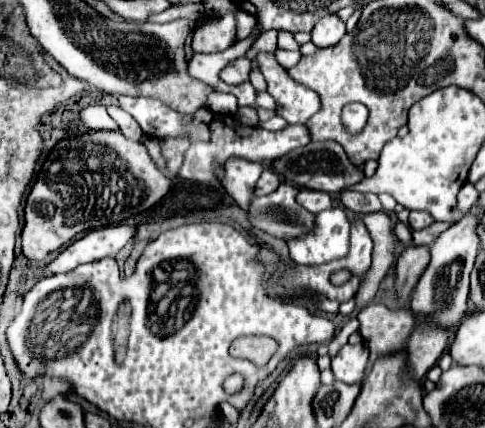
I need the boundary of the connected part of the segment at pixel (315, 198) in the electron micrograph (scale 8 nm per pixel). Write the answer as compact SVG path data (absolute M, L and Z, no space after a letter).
M300 189L300 193L296 195L296 201L310 213L320 213L320 211L332 207L332 201L330 201L328 193L312 191L312 189Z

